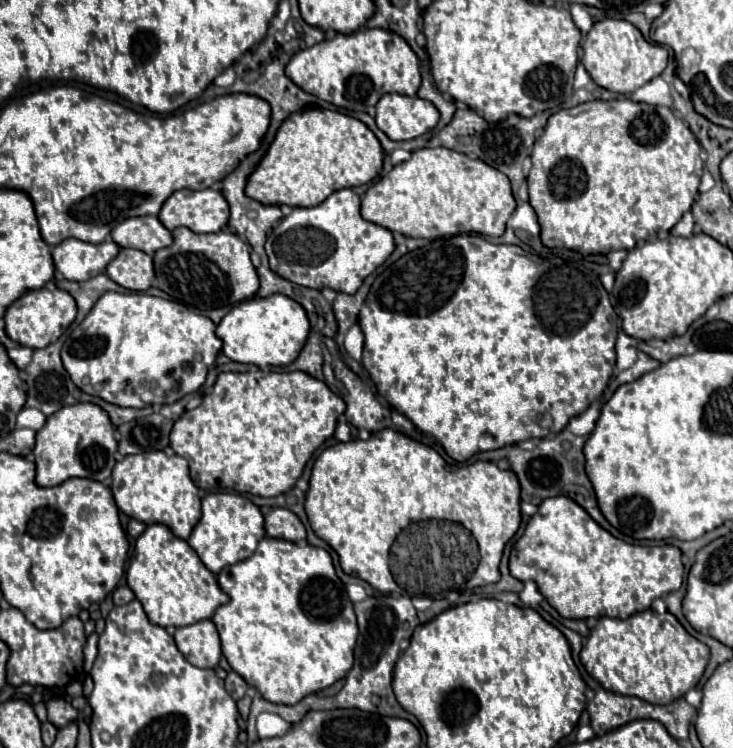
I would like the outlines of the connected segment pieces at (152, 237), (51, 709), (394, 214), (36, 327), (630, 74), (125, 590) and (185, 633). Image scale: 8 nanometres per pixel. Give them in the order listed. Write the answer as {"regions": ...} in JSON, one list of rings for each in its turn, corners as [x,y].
{"regions":[[[[140,216],[120,222],[112,230],[112,240],[122,248],[136,248],[154,256],[156,250],[170,246],[174,236],[158,216]]],[[[52,698],[46,702],[46,706],[48,706],[48,720],[56,728],[66,726],[68,722],[72,722],[78,716],[78,710],[70,702],[66,702],[64,698]]],[[[422,148],[366,190],[362,218],[410,238],[444,238],[470,232],[502,236],[514,208],[512,184],[500,170],[448,148]]],[[[40,288],[40,290],[30,290],[26,292],[24,296],[20,296],[8,310],[6,310],[6,316],[4,316],[4,322],[6,322],[6,334],[22,344],[22,346],[28,346],[28,348],[44,348],[52,342],[56,342],[66,330],[68,326],[74,322],[76,318],[76,300],[66,292],[66,290],[46,290],[46,288]]],[[[605,18],[596,22],[588,32],[582,50],[584,50],[582,64],[592,76],[592,80],[598,86],[618,94],[628,94],[638,90],[640,86],[648,84],[652,78],[660,76],[668,64],[666,48],[646,42],[640,30],[624,19]]],[[[120,586],[114,590],[114,604],[116,606],[122,606],[122,604],[128,604],[130,600],[134,600],[134,592],[128,588],[128,586]]],[[[200,620],[190,626],[182,626],[174,634],[178,650],[186,660],[198,668],[216,668],[222,656],[220,636],[212,620]]]]}

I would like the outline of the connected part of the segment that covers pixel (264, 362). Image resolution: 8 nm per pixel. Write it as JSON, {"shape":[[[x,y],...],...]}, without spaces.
{"shape":[[[272,294],[268,298],[252,298],[236,304],[222,318],[216,334],[224,342],[222,352],[234,362],[256,366],[288,366],[298,358],[308,340],[310,320],[298,302],[284,294]]]}

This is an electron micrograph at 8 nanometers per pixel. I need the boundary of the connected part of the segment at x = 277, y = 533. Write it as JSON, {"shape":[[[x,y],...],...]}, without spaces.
{"shape":[[[272,508],[266,516],[266,534],[272,538],[288,538],[290,542],[306,540],[306,528],[288,508]]]}

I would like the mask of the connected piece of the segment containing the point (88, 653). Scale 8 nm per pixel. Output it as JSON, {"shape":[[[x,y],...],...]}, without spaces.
{"shape":[[[93,632],[90,636],[87,637],[86,644],[84,647],[84,671],[88,673],[93,664],[94,660],[96,659],[98,649],[97,649],[97,644],[98,644],[98,638],[99,635],[96,632]]]}

